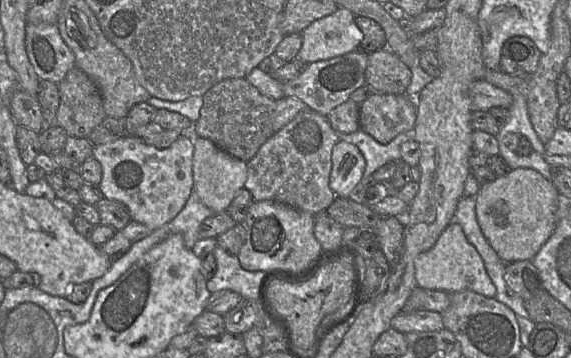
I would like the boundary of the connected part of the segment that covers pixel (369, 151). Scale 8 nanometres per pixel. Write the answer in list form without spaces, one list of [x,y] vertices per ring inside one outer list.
[[[358,130],[350,134],[338,133],[339,140],[349,142],[358,147],[364,156],[366,166],[359,185],[365,185],[372,180],[372,174],[388,162],[401,159],[401,145],[412,138],[412,132],[401,133],[386,144],[381,144],[369,134]]]

